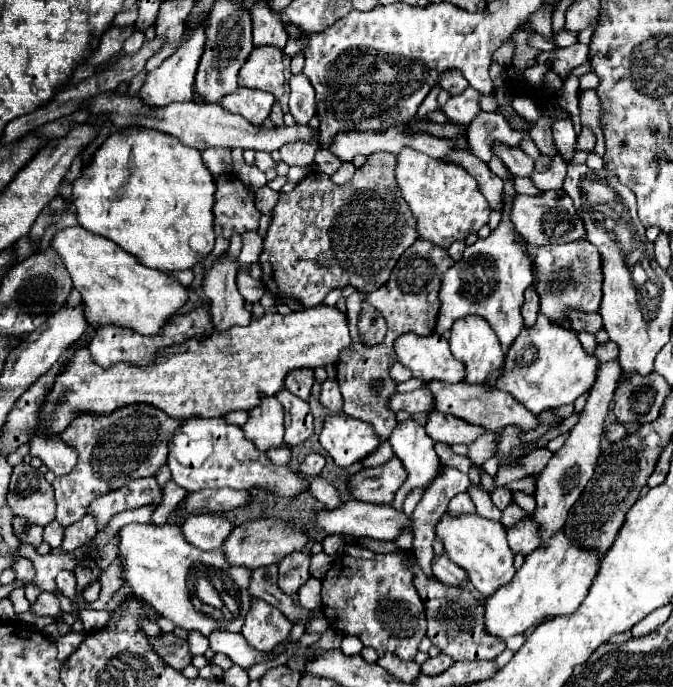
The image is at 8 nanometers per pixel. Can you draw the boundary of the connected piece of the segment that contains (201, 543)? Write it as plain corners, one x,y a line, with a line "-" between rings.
197,514
189,516
181,530
189,544
201,550
219,550
225,538
231,534
233,522
217,514

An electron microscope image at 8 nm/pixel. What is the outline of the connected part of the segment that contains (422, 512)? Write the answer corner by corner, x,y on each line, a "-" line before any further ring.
445,468
441,476
429,486
429,490
423,494
421,502
417,504
413,512
413,552
423,570
431,574
431,558
433,558
433,538
435,538
435,526
447,512
447,504
453,496
467,492
469,488
469,476
459,472
457,468

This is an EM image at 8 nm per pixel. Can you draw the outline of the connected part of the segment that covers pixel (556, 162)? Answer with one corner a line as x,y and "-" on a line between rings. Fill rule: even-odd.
557,154
551,158
551,166
545,172
533,172
533,176
529,176
533,180
533,184
541,190
559,190
563,180
565,180
565,160

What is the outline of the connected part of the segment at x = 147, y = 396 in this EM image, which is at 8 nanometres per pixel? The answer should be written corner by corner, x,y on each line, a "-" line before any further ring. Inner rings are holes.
321,304
291,312
289,316
265,314
251,318
247,326
233,326
225,332
213,330
209,336
161,348
149,368
137,368
133,364
101,368
93,364
89,356
89,342
83,342
63,366
61,374
57,374
53,388
45,396
35,434
53,436
53,432
63,432
73,412
109,414
125,404
149,404
175,420
197,414
203,418
219,418
233,410
251,410
261,402
261,392
273,396
283,388
287,372
335,364
339,352
349,348
349,344
351,338
345,314
-
49,418
53,420
53,432
45,432

